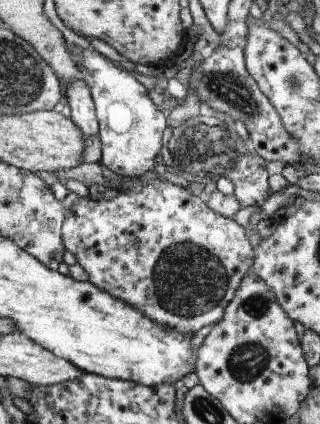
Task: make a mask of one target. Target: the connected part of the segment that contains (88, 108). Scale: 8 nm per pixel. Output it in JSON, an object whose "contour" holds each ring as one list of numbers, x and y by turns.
{"contour":[[78,78,68,85,67,93,66,103,71,108,70,118,79,126,85,138,99,132,95,104,88,83,83,78]]}

